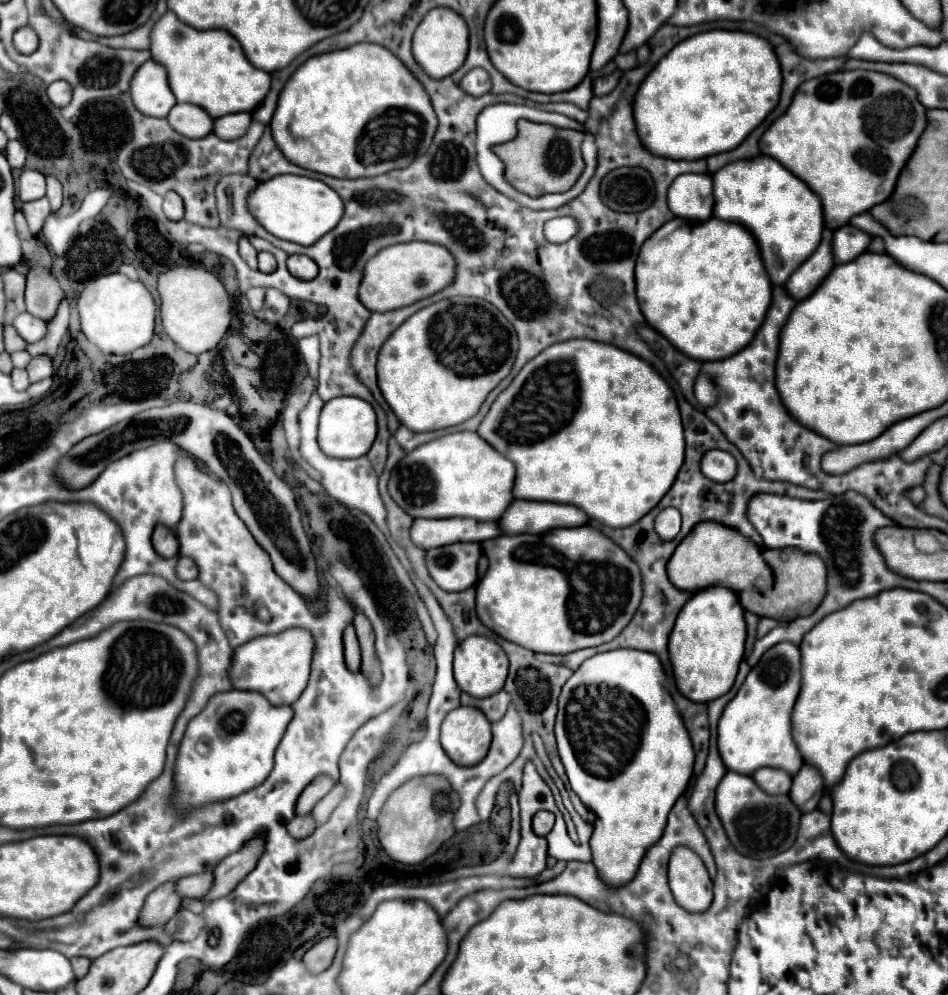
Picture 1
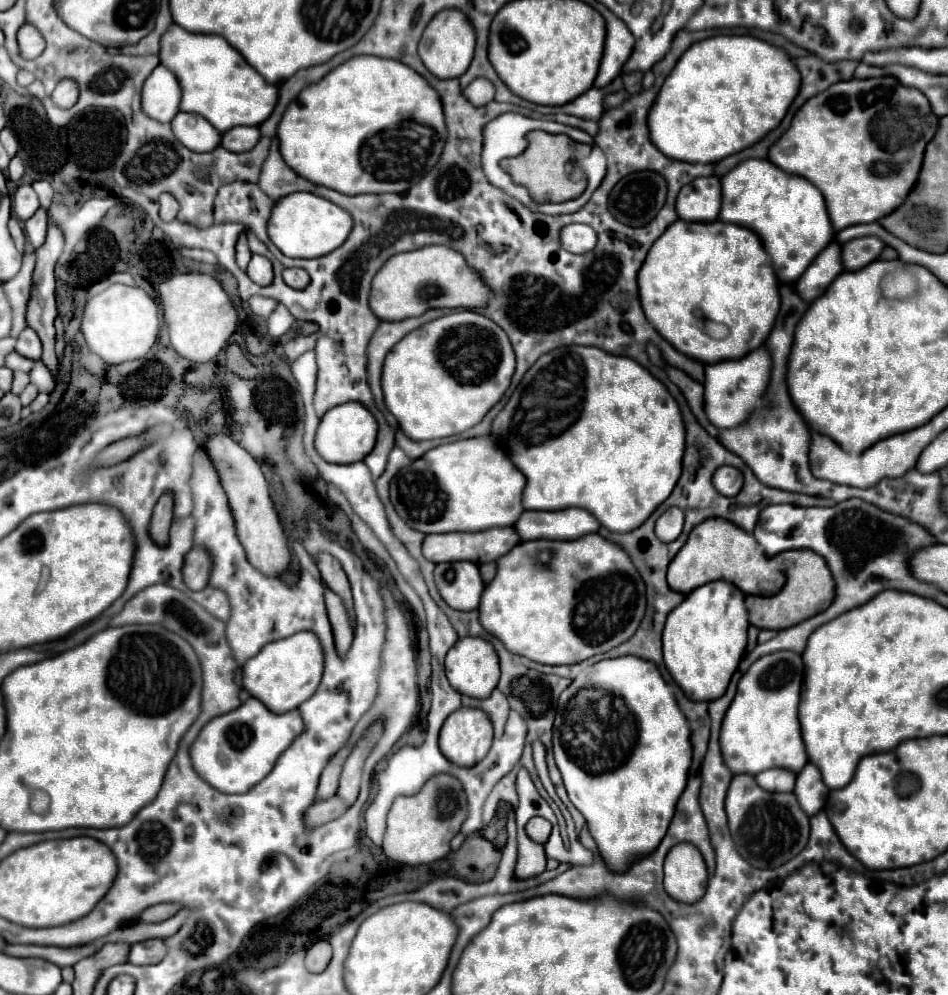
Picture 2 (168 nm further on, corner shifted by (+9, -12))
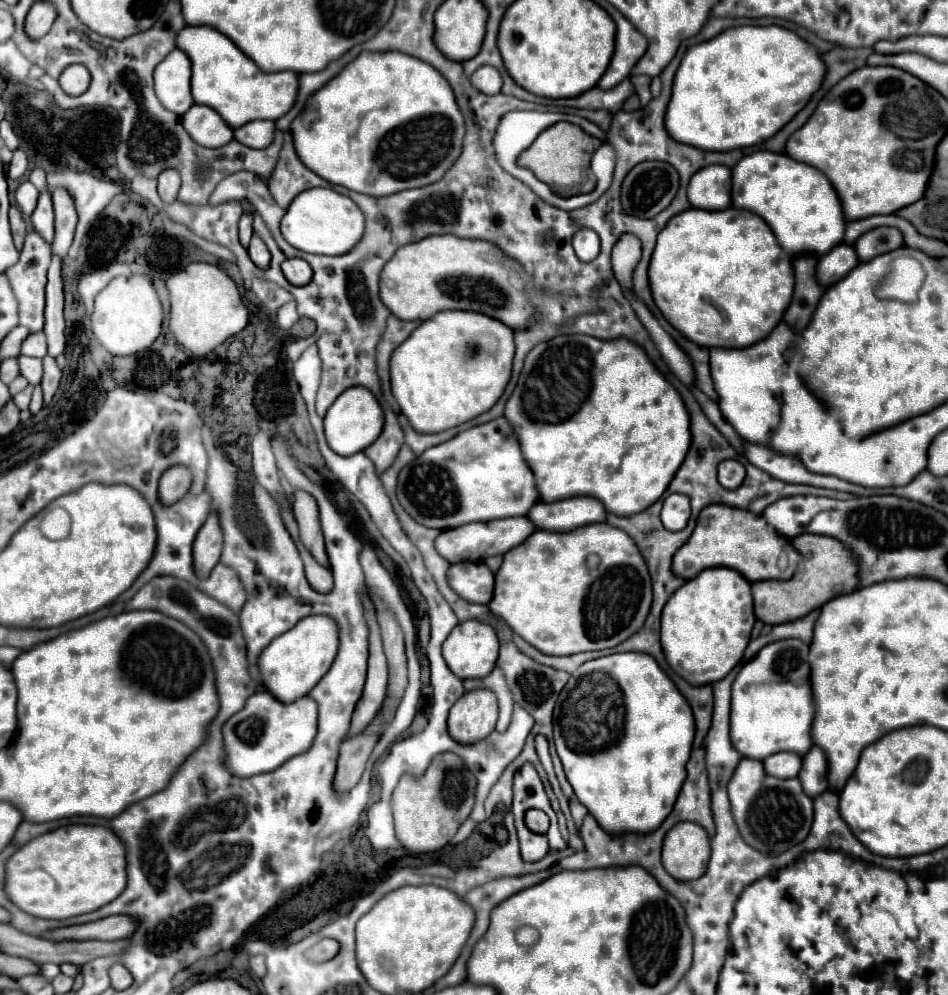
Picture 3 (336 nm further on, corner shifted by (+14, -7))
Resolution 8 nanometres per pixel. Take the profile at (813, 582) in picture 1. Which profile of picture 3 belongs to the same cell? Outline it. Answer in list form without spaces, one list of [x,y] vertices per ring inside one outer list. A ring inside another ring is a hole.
[[[798,535],[794,541],[794,547],[798,551],[810,551],[810,561],[804,561],[792,575],[792,579],[786,581],[758,581],[752,585],[754,595],[754,613],[762,623],[768,625],[780,625],[786,621],[796,621],[798,617],[804,617],[806,613],[820,609],[830,599],[852,593],[858,587],[858,559],[856,555],[838,539],[828,535]]]

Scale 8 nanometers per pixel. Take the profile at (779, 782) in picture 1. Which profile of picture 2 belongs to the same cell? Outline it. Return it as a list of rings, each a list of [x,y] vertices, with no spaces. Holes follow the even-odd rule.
[[[765,770],[763,774],[755,776],[755,780],[763,790],[771,792],[791,792],[795,786],[795,774],[787,770]]]

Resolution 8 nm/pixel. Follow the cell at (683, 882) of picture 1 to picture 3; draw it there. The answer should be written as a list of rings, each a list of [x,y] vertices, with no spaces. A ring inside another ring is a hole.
[[[680,821],[674,825],[662,847],[664,869],[678,881],[690,881],[704,875],[710,859],[710,839],[702,825]]]

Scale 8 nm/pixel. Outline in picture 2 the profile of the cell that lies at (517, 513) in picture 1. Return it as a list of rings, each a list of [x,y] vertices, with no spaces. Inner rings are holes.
[[[557,510],[557,512],[523,512],[513,524],[519,538],[527,540],[575,540],[597,532],[599,522],[585,510]]]

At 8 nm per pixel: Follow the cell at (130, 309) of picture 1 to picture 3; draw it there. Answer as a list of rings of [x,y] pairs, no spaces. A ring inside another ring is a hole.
[[[132,275],[116,277],[110,285],[96,297],[92,313],[92,331],[94,337],[112,353],[112,355],[134,355],[150,347],[162,333],[164,311],[158,299],[156,289],[152,287],[150,277]]]

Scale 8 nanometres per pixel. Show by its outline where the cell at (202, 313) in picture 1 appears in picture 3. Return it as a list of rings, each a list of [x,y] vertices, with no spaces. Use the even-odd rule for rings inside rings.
[[[190,263],[182,271],[174,273],[166,287],[170,291],[170,331],[176,341],[184,345],[192,355],[204,357],[222,345],[228,337],[240,333],[248,325],[248,309],[242,303],[238,285],[220,267],[210,263]]]

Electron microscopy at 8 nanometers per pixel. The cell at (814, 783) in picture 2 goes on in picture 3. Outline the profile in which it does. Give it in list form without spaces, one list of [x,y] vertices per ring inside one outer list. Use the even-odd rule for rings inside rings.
[[[814,745],[810,753],[806,753],[804,765],[798,777],[802,781],[806,795],[810,797],[816,797],[828,789],[828,761],[824,751],[818,745]]]

